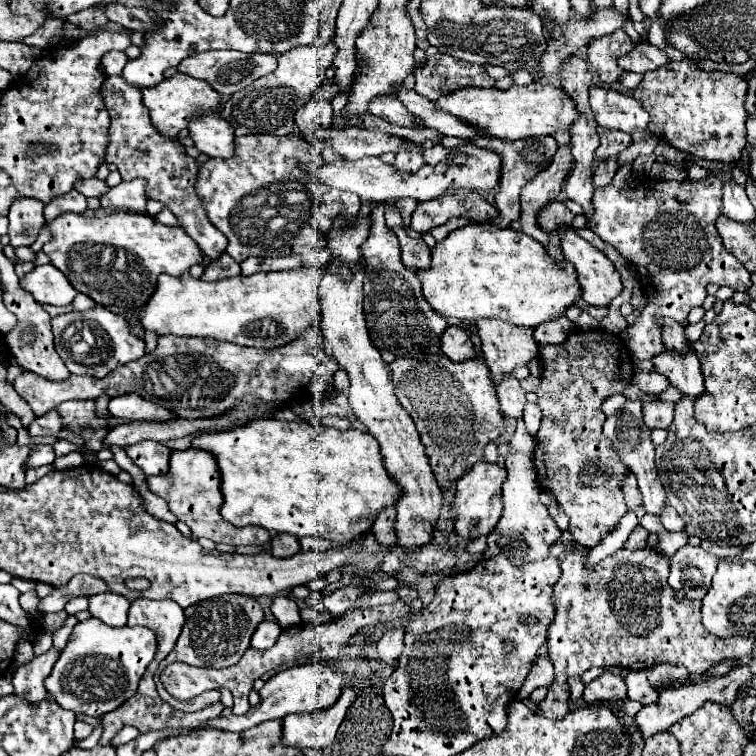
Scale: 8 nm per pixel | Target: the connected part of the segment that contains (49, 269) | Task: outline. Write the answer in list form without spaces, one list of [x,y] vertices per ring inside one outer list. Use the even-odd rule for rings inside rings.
[[[52,263],[34,267],[34,271],[22,279],[22,287],[30,291],[38,303],[50,305],[68,305],[78,293],[70,287],[66,275],[62,275],[62,271],[58,271]]]

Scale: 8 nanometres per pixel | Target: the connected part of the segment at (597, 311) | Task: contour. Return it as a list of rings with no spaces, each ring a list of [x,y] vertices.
[[[576,299],[576,303],[574,303],[576,307],[580,307],[580,309],[588,312],[591,316],[593,316],[596,320],[601,321],[608,314],[608,307],[594,307],[584,303],[584,299]]]

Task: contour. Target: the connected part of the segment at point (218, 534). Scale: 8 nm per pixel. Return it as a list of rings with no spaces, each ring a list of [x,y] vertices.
[[[186,449],[186,451],[174,451],[170,455],[170,471],[160,477],[148,477],[146,479],[148,489],[162,497],[170,511],[178,517],[178,521],[184,521],[192,529],[192,537],[208,537],[214,543],[230,543],[230,545],[264,545],[270,541],[270,533],[262,527],[234,527],[220,517],[220,485],[218,485],[218,467],[210,453],[200,449]]]

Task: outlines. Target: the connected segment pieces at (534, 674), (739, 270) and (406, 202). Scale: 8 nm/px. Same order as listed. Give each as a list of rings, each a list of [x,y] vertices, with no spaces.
[[[536,657],[534,667],[532,667],[530,675],[526,677],[526,683],[522,685],[522,691],[518,695],[520,695],[520,699],[528,699],[534,689],[538,689],[538,687],[550,687],[552,681],[554,681],[554,675],[550,671],[550,659]]]
[[[728,173],[712,175],[704,181],[670,181],[670,179],[642,179],[636,187],[626,187],[618,189],[614,185],[606,187],[596,187],[594,189],[594,217],[590,219],[588,227],[606,243],[610,243],[636,271],[640,283],[646,289],[646,305],[644,309],[636,315],[636,323],[628,325],[624,343],[632,355],[634,361],[642,359],[654,359],[662,351],[668,351],[666,345],[662,343],[662,327],[658,327],[660,317],[670,317],[678,323],[686,321],[688,313],[694,307],[700,307],[706,299],[706,285],[728,285],[734,291],[748,291],[750,289],[750,271],[722,247],[720,235],[716,231],[716,219],[722,213],[722,183],[732,179]]]
[[[400,199],[400,201],[398,201],[398,209],[400,209],[400,213],[402,213],[402,219],[404,219],[404,225],[406,225],[408,235],[412,235],[412,237],[422,237],[422,235],[418,235],[416,231],[410,229],[410,215],[412,215],[414,207],[416,207],[416,201],[414,201],[414,199]]]

